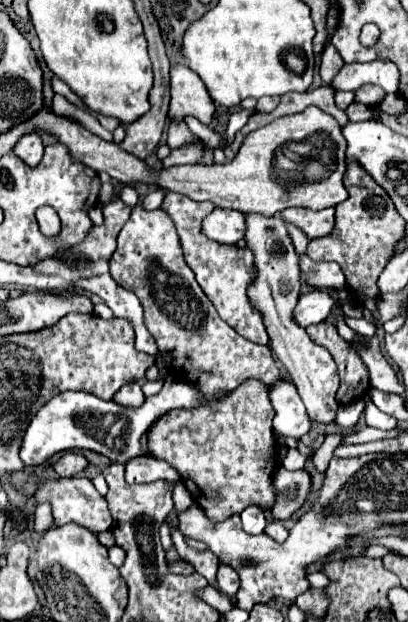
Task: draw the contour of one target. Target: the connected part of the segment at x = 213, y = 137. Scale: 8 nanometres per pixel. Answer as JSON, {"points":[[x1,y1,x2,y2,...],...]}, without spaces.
{"points":[[185,118,185,124,187,124,189,130,191,130,193,134,197,134,211,150,215,150,215,148,219,148,219,146,223,144,223,136,221,136,217,130,211,130,209,126,199,124,195,118]]}

